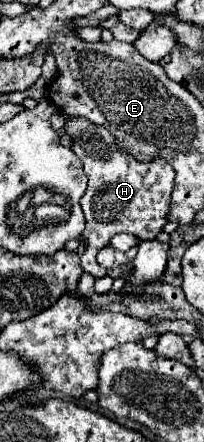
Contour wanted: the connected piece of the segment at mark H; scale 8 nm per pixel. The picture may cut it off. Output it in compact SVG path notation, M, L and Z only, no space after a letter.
M68 120L66 134L74 138L72 152L82 160L84 172L88 176L88 190L80 200L86 216L86 230L82 234L86 240L86 252L80 256L80 262L84 272L92 274L94 278L102 278L106 276L106 270L96 264L96 254L114 234L128 232L138 240L150 240L162 232L176 172L162 158L138 162L132 156L126 156L118 150L114 136L110 136L104 128L90 124L88 120Z

